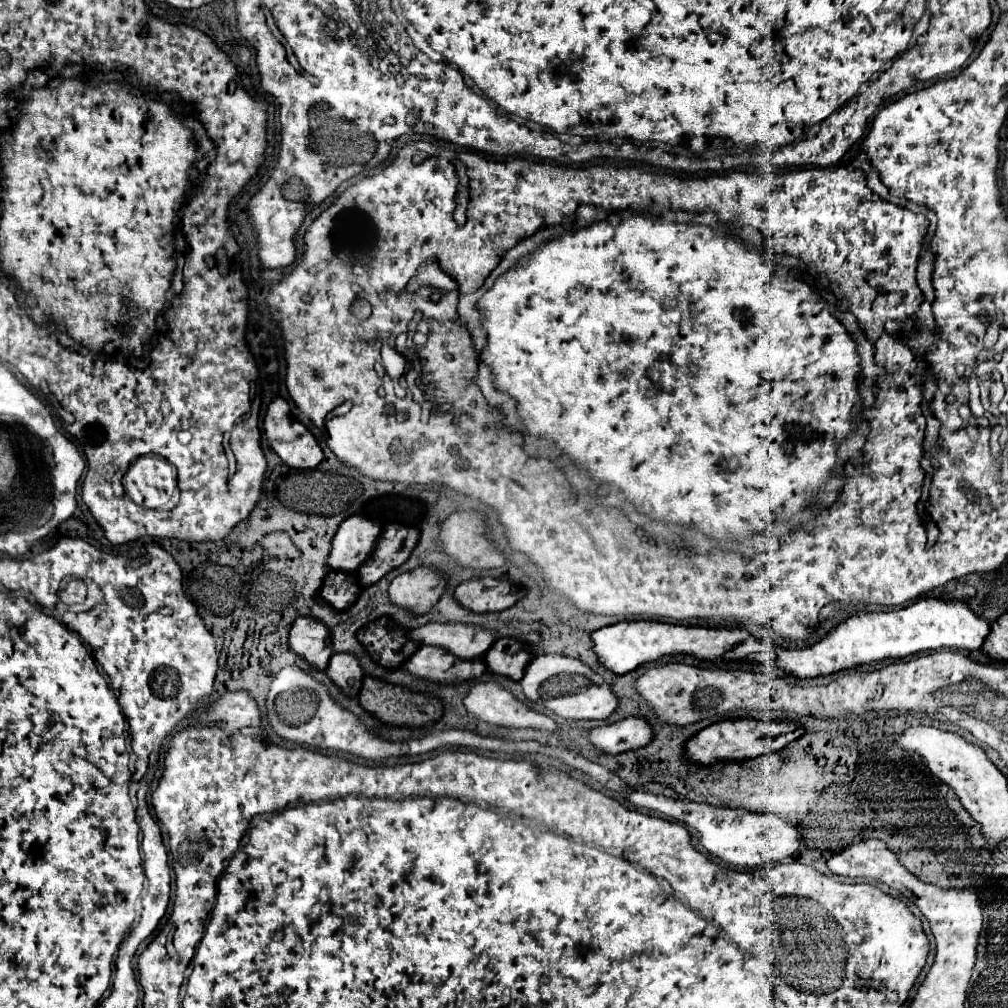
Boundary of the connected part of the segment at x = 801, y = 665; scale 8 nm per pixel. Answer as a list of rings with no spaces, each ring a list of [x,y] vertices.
[[[922,599],[916,601],[904,609],[898,611],[886,611],[886,613],[858,613],[850,619],[846,619],[842,625],[838,625],[830,635],[826,635],[822,641],[812,645],[812,649],[788,649],[777,647],[778,667],[798,679],[814,679],[814,677],[826,677],[844,669],[852,669],[858,665],[870,665],[884,659],[904,659],[908,655],[920,653],[920,651],[932,651],[932,649],[980,649],[984,637],[990,631],[990,623],[986,619],[976,617],[966,603],[962,601],[940,601],[940,599]]]

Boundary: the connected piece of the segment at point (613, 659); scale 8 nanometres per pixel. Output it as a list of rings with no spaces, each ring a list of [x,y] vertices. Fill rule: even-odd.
[[[624,621],[610,627],[602,627],[590,635],[592,639],[592,651],[598,659],[598,663],[614,673],[624,675],[634,671],[636,667],[644,663],[658,661],[668,655],[692,655],[702,661],[735,660],[752,653],[764,652],[770,646],[770,640],[758,640],[748,631],[737,625],[731,628],[719,628],[711,626],[668,625],[668,623],[656,623],[656,621]],[[730,643],[735,646],[730,649]]]

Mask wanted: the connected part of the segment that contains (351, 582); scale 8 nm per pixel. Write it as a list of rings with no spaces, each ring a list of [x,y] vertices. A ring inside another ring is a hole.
[[[328,573],[320,597],[326,605],[330,605],[334,611],[346,611],[360,595],[360,585],[354,573]]]

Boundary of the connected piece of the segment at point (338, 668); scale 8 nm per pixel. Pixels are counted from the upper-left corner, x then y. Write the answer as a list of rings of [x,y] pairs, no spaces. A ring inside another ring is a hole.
[[[334,653],[326,675],[330,677],[330,681],[340,687],[340,691],[348,697],[356,697],[362,685],[362,667],[358,665],[356,657],[350,657],[346,653]]]

